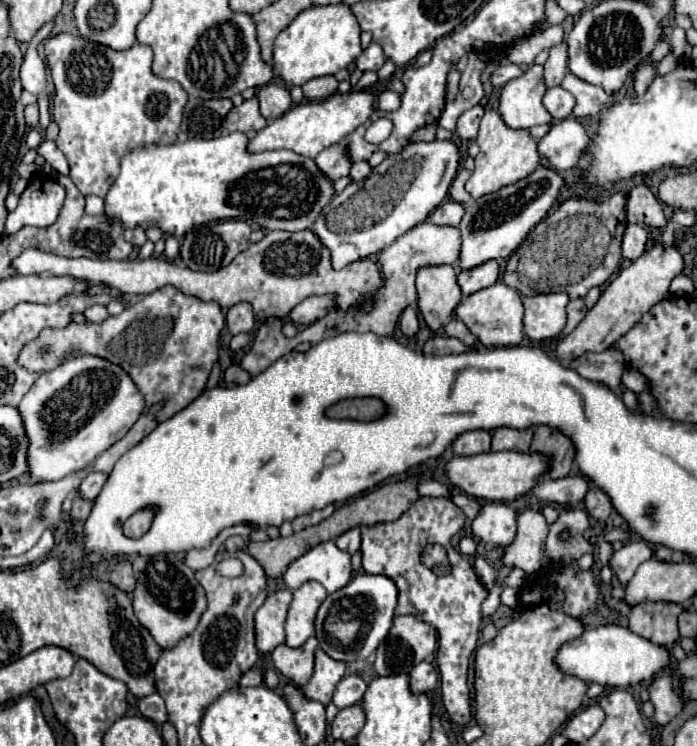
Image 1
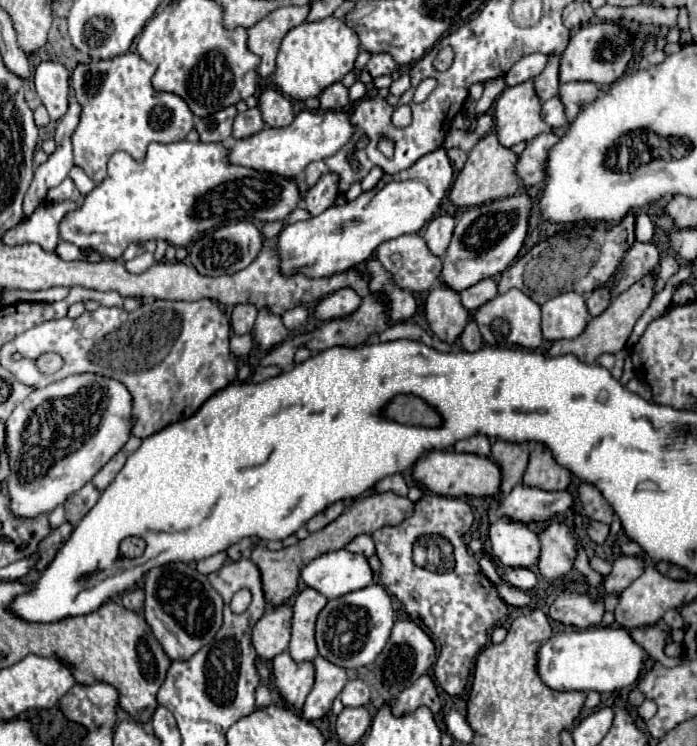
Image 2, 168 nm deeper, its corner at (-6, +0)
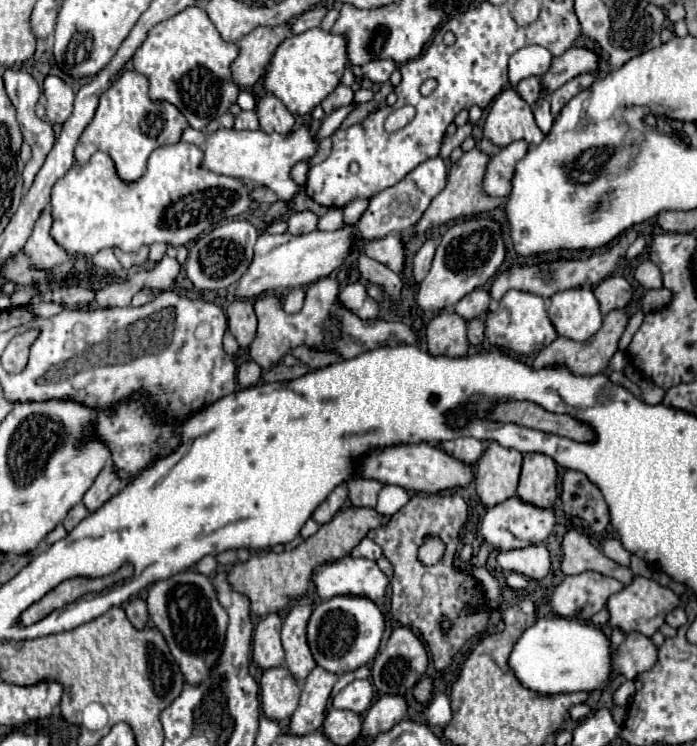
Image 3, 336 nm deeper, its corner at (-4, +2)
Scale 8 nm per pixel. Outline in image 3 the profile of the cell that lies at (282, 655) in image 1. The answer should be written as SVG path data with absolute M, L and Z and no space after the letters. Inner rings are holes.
M286 666L268 668L262 672L262 710L272 720L284 720L292 716L300 700L300 686Z

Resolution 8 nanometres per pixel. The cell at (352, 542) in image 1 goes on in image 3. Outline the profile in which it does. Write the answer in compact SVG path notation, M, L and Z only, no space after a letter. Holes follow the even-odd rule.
M364 538L364 540L350 552L350 556L354 556L354 558L378 560L378 558L382 556L382 548L380 548L376 542L372 542L370 538Z

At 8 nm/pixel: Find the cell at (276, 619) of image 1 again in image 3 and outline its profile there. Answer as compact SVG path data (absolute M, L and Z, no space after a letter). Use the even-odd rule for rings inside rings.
M268 614L258 620L252 642L252 658L254 662L266 670L272 666L284 664L284 648L280 640L282 618L278 614Z

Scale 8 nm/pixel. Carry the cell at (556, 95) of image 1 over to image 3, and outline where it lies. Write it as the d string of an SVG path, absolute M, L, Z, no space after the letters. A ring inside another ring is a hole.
M540 98L540 100L532 106L532 110L534 110L534 118L536 118L536 124L540 126L540 130L542 130L542 132L550 132L552 124L554 124L554 116L552 116L552 112L550 112L550 102L548 102L546 98Z

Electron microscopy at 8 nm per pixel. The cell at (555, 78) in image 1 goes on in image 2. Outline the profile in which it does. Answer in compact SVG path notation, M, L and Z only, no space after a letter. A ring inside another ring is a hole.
M550 56L544 72L540 72L540 76L536 76L532 82L534 82L534 92L536 96L546 102L548 98L556 96L558 94L558 66L560 66L560 56Z

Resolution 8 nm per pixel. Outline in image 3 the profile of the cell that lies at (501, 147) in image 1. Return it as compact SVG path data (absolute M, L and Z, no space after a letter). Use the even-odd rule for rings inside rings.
M474 148L470 152L464 152L464 156L450 168L446 188L432 200L432 204L428 206L428 210L424 212L424 216L420 218L420 222L414 226L414 230L418 234L422 234L428 228L446 224L452 218L472 216L472 214L478 214L478 212L486 212L486 210L498 208L500 202L502 202L502 198L494 198L494 196L484 194L484 174L486 174L488 162L490 162L490 156L486 152L482 152L480 148Z

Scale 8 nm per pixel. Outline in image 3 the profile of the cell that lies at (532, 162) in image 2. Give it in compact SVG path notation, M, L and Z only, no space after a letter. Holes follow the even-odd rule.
M518 140L510 146L506 146L502 152L492 156L490 166L486 170L486 178L484 178L486 194L502 196L502 198L510 196L514 168L526 156L526 152L528 152L528 142Z

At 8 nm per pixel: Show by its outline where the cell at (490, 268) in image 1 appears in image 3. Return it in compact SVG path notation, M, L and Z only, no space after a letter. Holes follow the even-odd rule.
M476 288L470 294L466 294L456 306L454 310L464 318L464 320L472 320L478 318L480 314L488 312L488 302L490 302L490 294L484 288Z

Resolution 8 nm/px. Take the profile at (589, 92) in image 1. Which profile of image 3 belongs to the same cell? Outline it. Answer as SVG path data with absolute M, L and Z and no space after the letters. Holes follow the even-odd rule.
M580 74L580 76L576 76L576 78L568 80L564 86L560 86L556 92L552 92L552 94L550 94L550 104L552 104L552 114L554 114L554 118L558 118L560 112L562 112L562 108L564 108L578 92L586 90L594 80L596 80L594 74Z

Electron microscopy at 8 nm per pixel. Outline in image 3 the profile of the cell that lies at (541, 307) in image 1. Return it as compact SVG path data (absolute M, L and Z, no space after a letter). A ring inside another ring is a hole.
M574 288L550 298L548 316L558 336L570 340L588 340L602 326L602 314L592 288Z

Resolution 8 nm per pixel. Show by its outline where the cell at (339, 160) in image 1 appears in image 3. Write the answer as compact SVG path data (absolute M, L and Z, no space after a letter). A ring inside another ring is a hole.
M312 210L304 212L292 212L288 218L288 232L290 234L308 234L310 230L316 230L320 216Z

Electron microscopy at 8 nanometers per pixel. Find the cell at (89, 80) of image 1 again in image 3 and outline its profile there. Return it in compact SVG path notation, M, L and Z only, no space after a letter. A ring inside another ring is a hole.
M122 70L110 88L100 96L100 104L92 122L78 138L74 156L76 162L86 164L94 152L102 150L114 160L120 178L132 182L144 174L150 152L158 146L176 144L186 128L188 122L174 104L150 100L148 78L144 74L138 74L136 70Z

